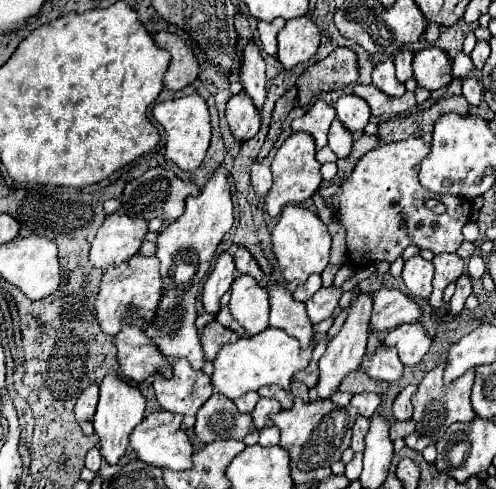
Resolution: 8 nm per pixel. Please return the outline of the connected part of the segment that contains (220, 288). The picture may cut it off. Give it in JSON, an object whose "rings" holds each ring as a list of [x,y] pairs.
{"rings":[[[222,252],[216,260],[216,266],[212,270],[212,274],[206,278],[204,286],[202,286],[202,302],[204,302],[204,310],[210,314],[218,314],[218,300],[222,298],[222,294],[230,288],[232,280],[234,280],[234,260],[230,252]]]}

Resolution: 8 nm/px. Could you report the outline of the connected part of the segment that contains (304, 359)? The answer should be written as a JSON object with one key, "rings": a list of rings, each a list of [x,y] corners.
{"rings":[[[266,328],[264,332],[256,334],[256,336],[246,336],[246,338],[240,338],[238,342],[234,344],[228,344],[228,346],[222,346],[220,352],[216,354],[214,358],[214,374],[212,374],[212,386],[218,394],[226,396],[228,400],[238,400],[242,394],[246,392],[258,392],[262,386],[268,386],[268,384],[278,384],[282,386],[284,390],[290,388],[290,380],[292,376],[298,372],[298,370],[304,370],[310,362],[310,352],[312,352],[314,344],[310,348],[300,348],[298,340],[294,340],[292,336],[288,336],[286,332],[282,332],[280,328]]]}

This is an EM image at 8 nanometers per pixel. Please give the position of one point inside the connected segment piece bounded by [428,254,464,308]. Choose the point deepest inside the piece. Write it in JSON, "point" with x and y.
{"point":[448,267]}

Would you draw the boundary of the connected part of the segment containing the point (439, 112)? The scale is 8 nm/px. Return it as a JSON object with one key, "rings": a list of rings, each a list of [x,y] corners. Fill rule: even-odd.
{"rings":[[[452,96],[452,98],[446,98],[446,100],[438,100],[428,110],[420,110],[420,112],[414,112],[414,114],[408,114],[408,116],[396,116],[396,118],[384,120],[380,124],[380,130],[378,130],[380,142],[388,144],[388,142],[406,140],[410,136],[428,138],[434,130],[436,120],[440,120],[444,114],[456,112],[460,116],[466,116],[468,108],[470,108],[470,104],[466,102],[464,96]]]}

